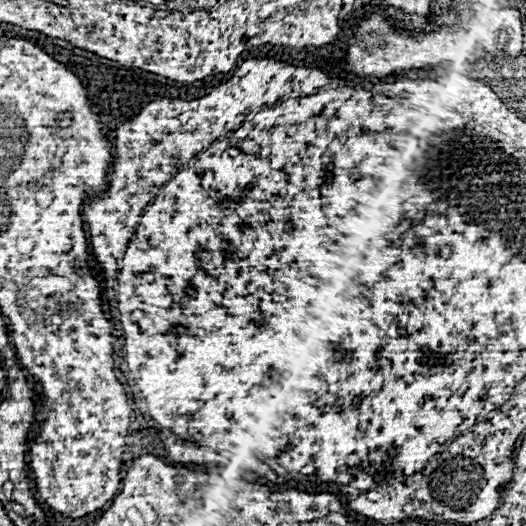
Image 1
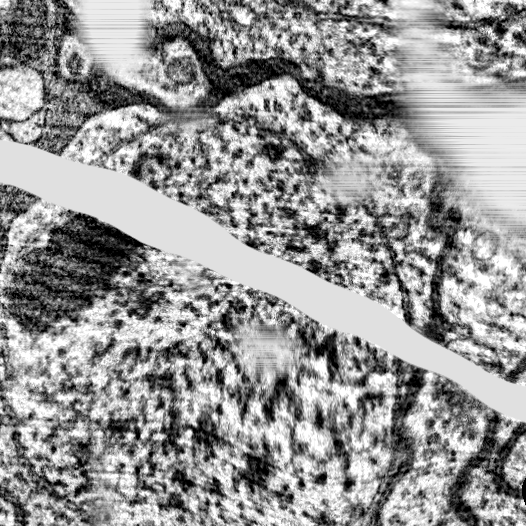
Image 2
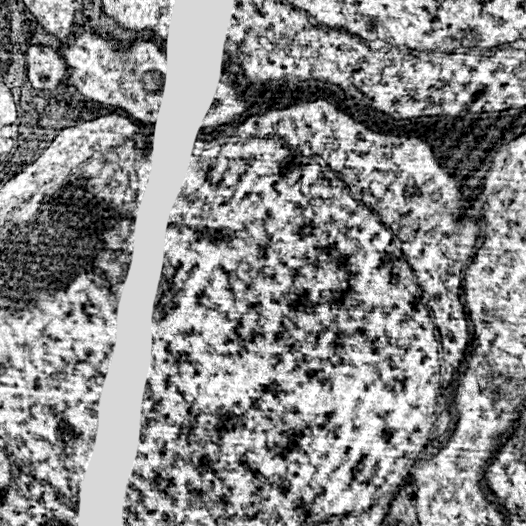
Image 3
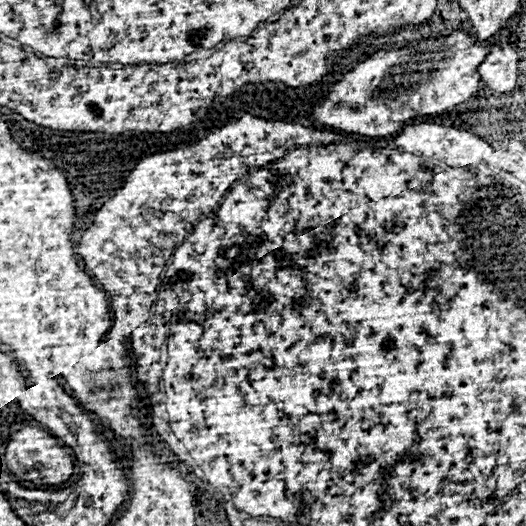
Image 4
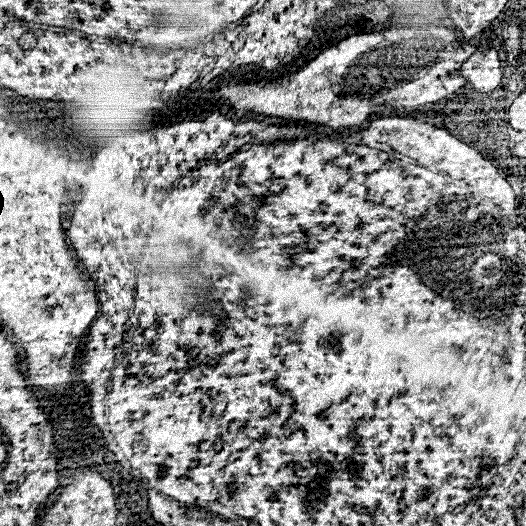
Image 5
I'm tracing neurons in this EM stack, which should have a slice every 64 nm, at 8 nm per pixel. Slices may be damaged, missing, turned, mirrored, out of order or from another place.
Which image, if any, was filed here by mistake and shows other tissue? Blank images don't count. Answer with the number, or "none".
none

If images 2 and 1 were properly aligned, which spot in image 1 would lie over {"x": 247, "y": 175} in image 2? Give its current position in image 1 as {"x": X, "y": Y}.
{"x": 286, "y": 148}

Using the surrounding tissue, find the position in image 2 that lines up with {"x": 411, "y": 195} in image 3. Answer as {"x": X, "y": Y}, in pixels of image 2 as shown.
{"x": 397, "y": 180}

